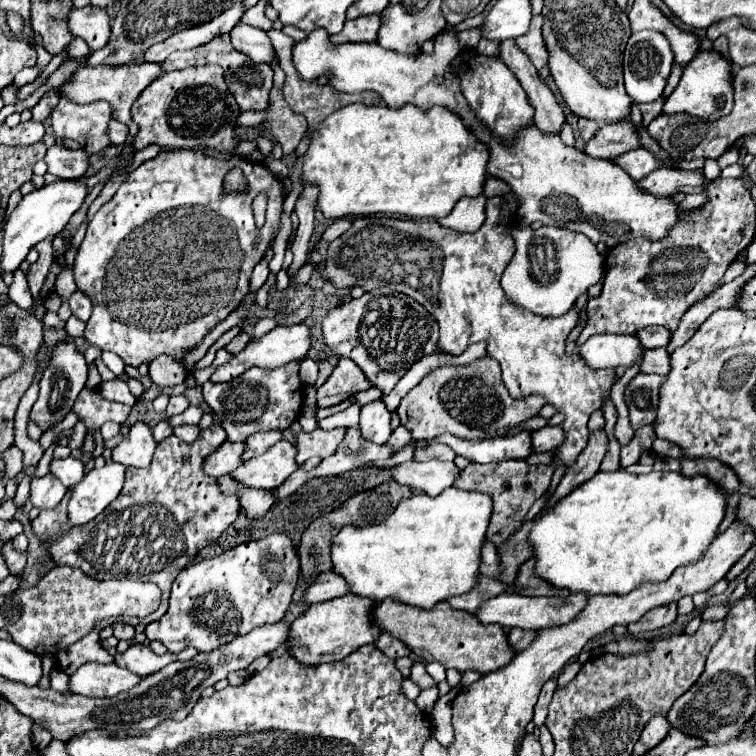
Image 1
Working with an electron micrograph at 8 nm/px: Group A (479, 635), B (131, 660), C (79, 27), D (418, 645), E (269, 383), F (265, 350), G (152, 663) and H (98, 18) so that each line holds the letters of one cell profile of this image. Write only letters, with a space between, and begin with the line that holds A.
A D
B G
C H
E
F

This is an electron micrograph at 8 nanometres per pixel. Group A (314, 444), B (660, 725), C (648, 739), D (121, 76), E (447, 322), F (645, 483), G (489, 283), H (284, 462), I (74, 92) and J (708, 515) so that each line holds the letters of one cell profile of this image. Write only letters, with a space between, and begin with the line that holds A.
A
B C
D I
E G
F J
H

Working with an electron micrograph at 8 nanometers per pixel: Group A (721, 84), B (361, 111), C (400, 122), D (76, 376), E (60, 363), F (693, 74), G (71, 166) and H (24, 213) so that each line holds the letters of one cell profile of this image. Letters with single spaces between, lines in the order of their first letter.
A F
B C
D E
G
H

